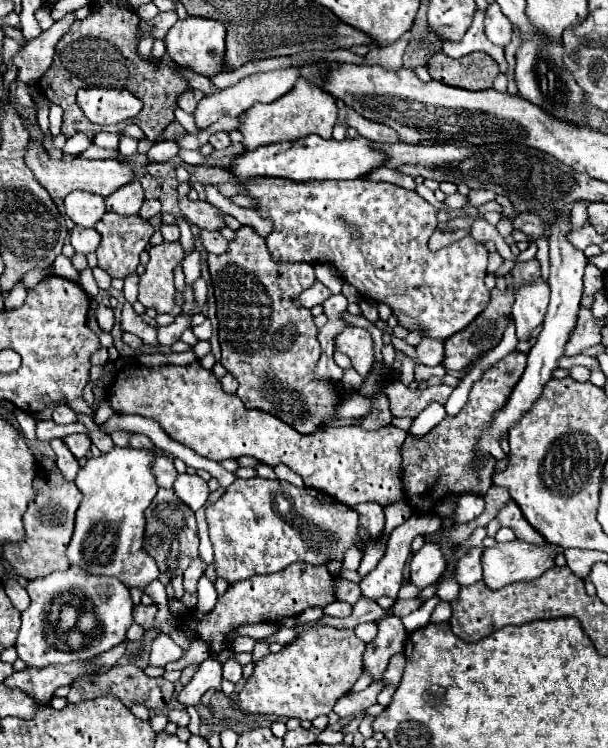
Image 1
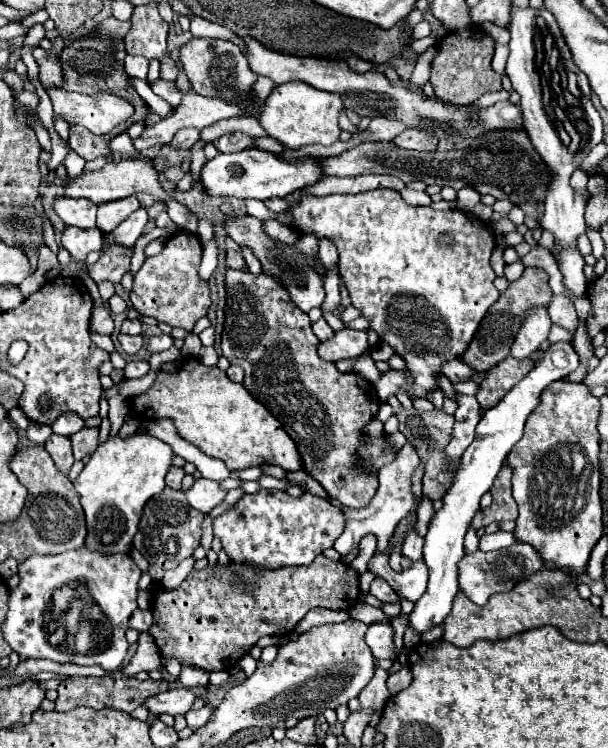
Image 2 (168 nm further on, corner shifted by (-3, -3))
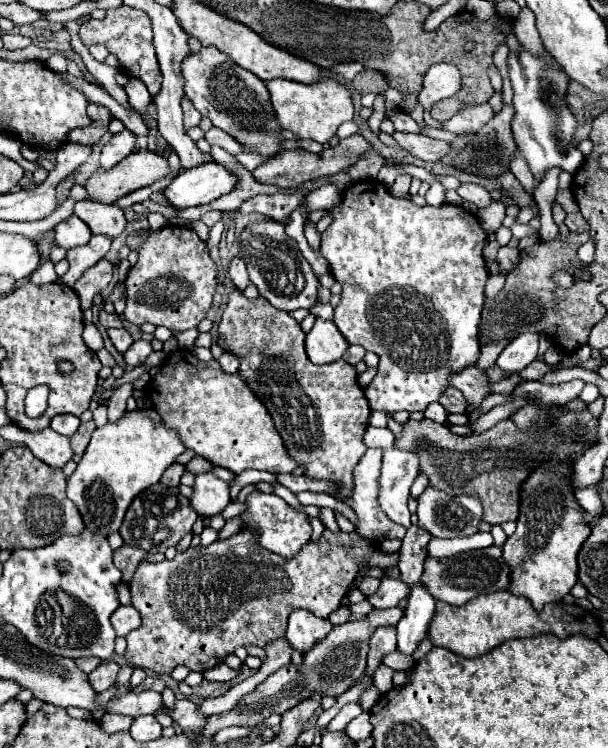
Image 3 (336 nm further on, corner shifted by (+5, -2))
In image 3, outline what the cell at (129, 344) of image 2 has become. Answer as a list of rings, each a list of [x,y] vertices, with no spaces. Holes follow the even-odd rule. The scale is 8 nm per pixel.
[[[108,330],[108,336],[110,336],[110,340],[112,340],[112,344],[116,346],[116,350],[120,352],[120,354],[124,354],[130,346],[132,346],[132,336],[126,332],[126,330]]]

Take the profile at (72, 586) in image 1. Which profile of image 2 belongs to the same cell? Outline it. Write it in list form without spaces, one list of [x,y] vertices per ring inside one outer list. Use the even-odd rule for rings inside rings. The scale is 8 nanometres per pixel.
[[[88,547],[72,549],[58,555],[32,555],[18,563],[20,583],[8,595],[8,613],[2,625],[4,639],[22,659],[52,659],[58,663],[76,665],[100,665],[106,671],[116,671],[128,651],[128,641],[124,637],[128,629],[128,619],[136,605],[138,565],[128,555],[104,555],[90,551]],[[64,637],[72,641],[64,647]],[[84,639],[88,643],[84,643]]]

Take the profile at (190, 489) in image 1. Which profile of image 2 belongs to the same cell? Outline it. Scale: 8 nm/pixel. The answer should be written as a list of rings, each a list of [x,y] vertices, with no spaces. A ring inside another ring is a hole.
[[[198,479],[194,483],[194,487],[186,493],[190,505],[194,509],[198,509],[200,513],[208,515],[218,503],[222,503],[222,499],[226,497],[226,491],[220,487],[220,483],[210,481],[210,479]]]

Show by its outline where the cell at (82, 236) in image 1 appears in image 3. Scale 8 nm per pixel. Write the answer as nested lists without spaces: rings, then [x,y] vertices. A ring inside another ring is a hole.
[[[70,216],[68,220],[60,222],[54,228],[54,234],[56,234],[56,244],[62,246],[64,250],[84,246],[84,244],[88,244],[88,240],[92,236],[90,228],[78,216]]]

